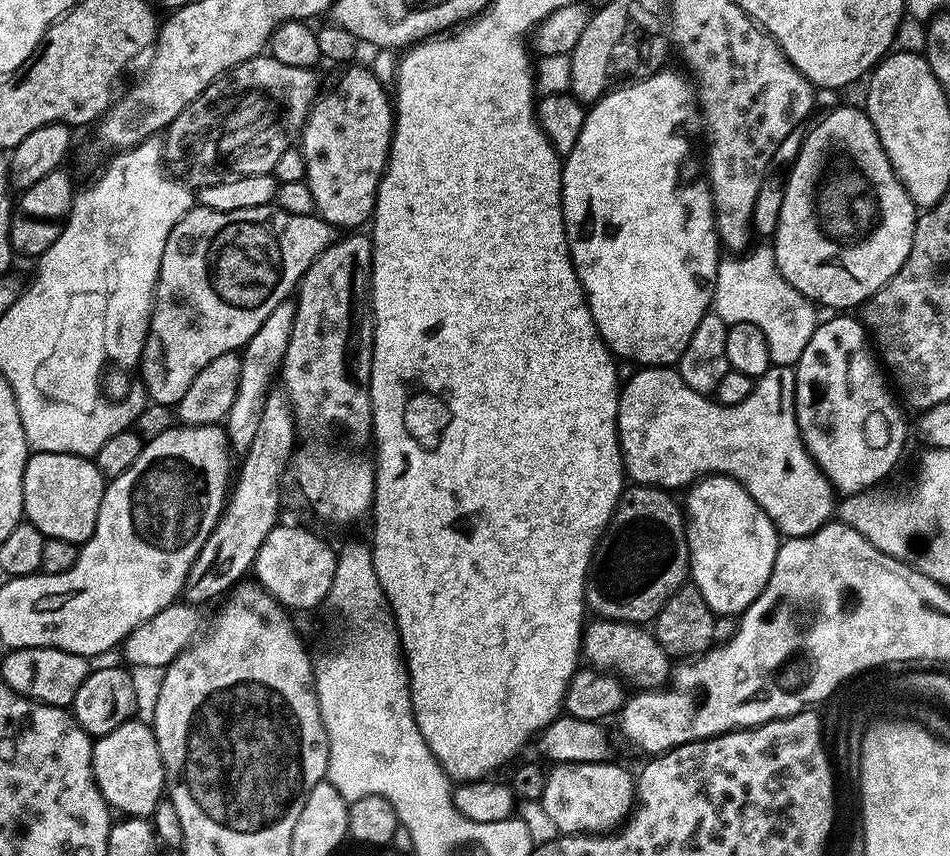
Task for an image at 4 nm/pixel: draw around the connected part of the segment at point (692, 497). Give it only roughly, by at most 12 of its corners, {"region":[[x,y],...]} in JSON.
{"region":[[729,476],[683,501],[691,583],[736,616],[762,594],[782,543]]}

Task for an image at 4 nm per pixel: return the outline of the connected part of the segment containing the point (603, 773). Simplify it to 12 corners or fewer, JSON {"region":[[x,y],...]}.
{"region":[[557,764],[538,801],[560,834],[628,819],[636,781],[620,764]]}

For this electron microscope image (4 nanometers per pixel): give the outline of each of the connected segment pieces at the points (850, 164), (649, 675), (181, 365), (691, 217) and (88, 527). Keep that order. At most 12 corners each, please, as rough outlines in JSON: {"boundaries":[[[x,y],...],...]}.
{"boundaries":[[[867,111],[804,132],[774,237],[782,278],[852,310],[917,215]],[[585,627],[583,659],[636,690],[669,683],[673,661],[647,627]],[[275,203],[193,206],[138,365],[153,404],[239,353],[337,239]],[[683,71],[585,111],[568,252],[600,337],[679,365],[722,259]],[[32,452],[24,515],[46,538],[94,534],[95,459]]]}

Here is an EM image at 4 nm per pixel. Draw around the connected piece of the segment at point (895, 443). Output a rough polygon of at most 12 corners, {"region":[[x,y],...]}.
{"region":[[852,314],[817,323],[794,366],[804,448],[845,497],[908,440]]}

